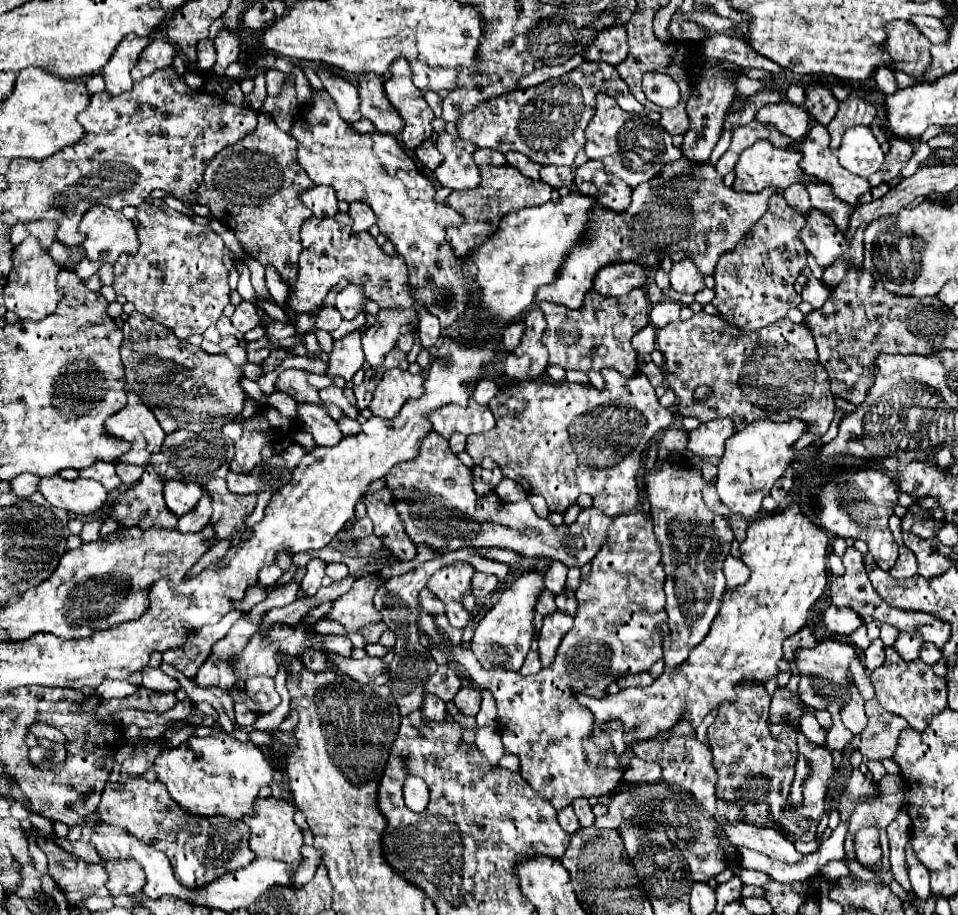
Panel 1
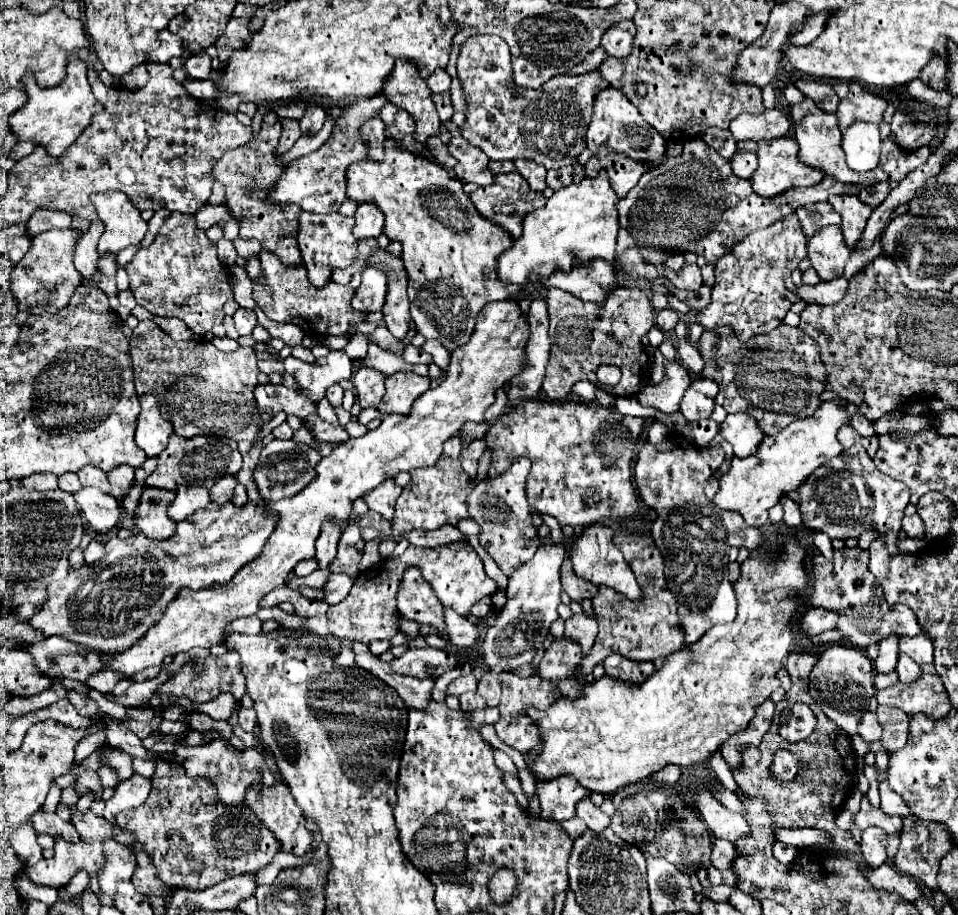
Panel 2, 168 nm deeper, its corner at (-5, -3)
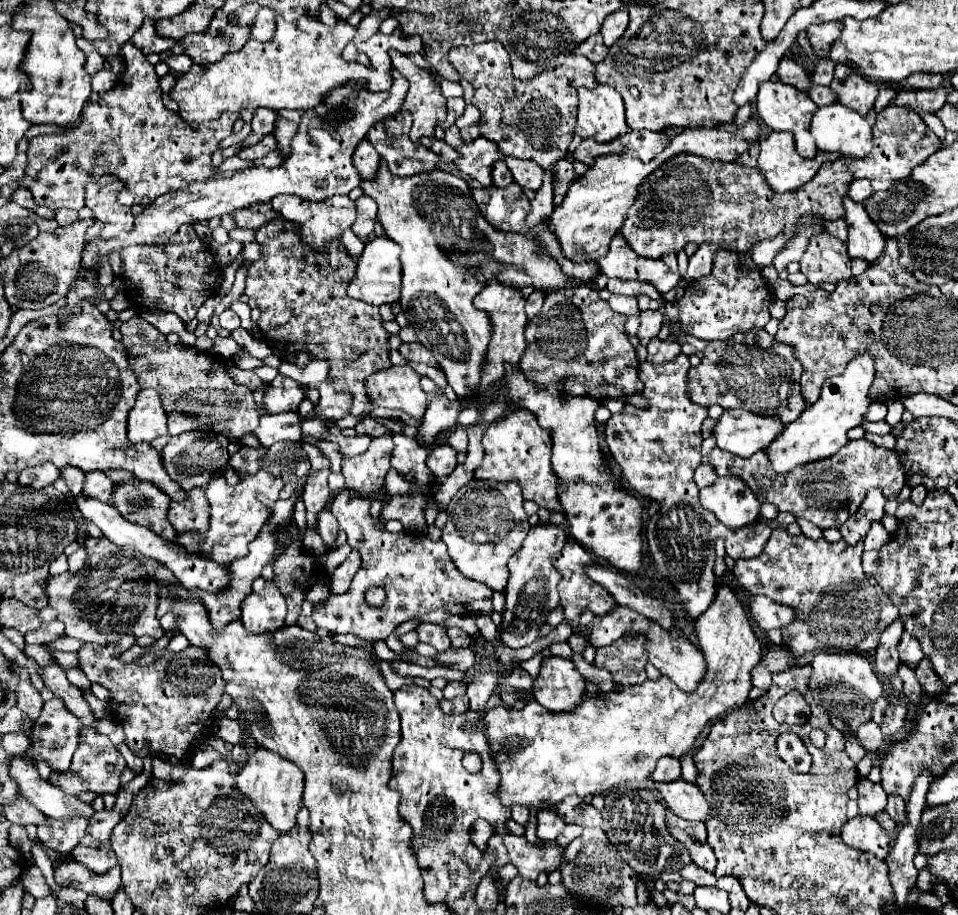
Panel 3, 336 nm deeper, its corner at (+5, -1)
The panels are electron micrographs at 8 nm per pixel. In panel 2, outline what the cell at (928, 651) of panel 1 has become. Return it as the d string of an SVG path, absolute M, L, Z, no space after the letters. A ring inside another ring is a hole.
M928 634L918 636L900 636L900 652L908 654L916 664L932 664L934 662L934 644Z

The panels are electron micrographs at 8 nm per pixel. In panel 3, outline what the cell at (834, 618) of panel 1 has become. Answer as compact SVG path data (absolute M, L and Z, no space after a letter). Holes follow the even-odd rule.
M762 594L748 596L748 610L750 610L750 616L756 622L756 626L762 630L786 626L794 618L794 614L792 614L792 610L788 610L788 606L782 606Z

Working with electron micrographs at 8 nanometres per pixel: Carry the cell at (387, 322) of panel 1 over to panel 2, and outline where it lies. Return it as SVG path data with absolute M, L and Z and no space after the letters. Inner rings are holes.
M362 368L358 372L352 374L350 382L356 386L358 398L360 398L360 406L378 406L378 400L382 398L382 394L386 392L384 382L386 382L386 374L382 374L376 368Z

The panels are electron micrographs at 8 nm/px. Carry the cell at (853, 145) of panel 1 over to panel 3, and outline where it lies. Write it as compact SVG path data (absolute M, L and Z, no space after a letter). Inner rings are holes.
M844 104L820 106L810 122L810 134L822 152L838 152L848 158L862 158L872 150L872 128Z

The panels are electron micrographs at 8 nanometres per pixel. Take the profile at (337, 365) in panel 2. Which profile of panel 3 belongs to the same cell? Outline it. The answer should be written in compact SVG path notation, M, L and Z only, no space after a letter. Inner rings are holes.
M276 376L268 384L268 390L264 392L262 404L268 414L276 414L276 412L296 412L302 400L304 390L298 388L298 384L292 378Z

